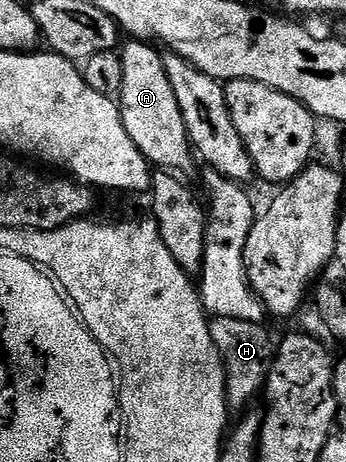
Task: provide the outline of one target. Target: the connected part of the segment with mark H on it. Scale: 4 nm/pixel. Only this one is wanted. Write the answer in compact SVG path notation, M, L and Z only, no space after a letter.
M218 316L212 317L208 325L215 349L224 365L224 386L226 387L228 408L234 413L243 412L250 407L248 406L250 401L259 391L261 394L267 384L268 373L275 356L274 341L271 341L269 333L265 329L266 325L262 323Z

